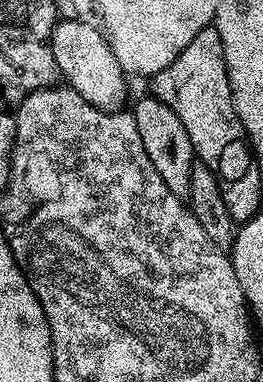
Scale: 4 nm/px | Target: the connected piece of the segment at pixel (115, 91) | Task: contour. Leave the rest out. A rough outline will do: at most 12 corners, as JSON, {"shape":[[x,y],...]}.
{"shape":[[58,20],[64,84],[96,109],[129,97],[115,51],[91,23]]}

